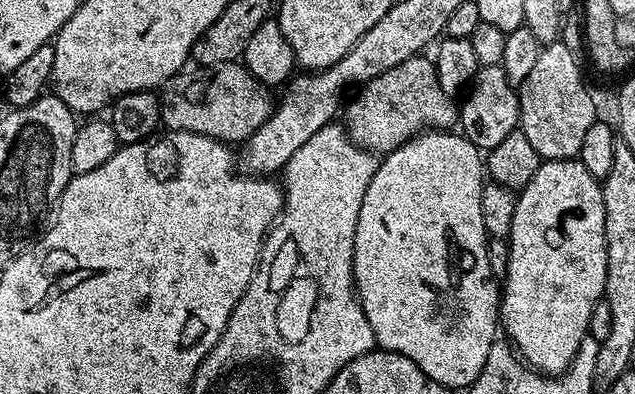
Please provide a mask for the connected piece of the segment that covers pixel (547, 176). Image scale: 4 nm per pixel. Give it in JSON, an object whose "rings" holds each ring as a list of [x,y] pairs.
{"rings":[[[578,158],[548,159],[540,162],[537,173],[527,182],[517,195],[517,213],[513,213],[513,229],[509,236],[509,261],[507,262],[507,276],[501,280],[501,298],[499,301],[499,317],[501,327],[507,330],[506,338],[515,348],[520,359],[528,367],[548,376],[559,377],[571,366],[575,359],[581,341],[588,338],[589,319],[593,317],[593,309],[604,298],[605,277],[607,276],[607,234],[605,233],[605,205],[603,204],[603,189],[600,180],[594,179],[580,163]]]}

